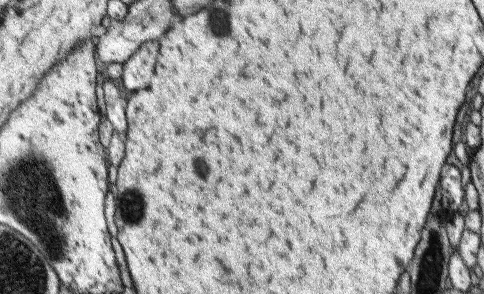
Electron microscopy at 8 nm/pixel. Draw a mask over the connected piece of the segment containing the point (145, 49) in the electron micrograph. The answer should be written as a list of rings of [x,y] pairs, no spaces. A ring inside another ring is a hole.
[[[150,40],[141,45],[140,49],[124,65],[123,76],[120,77],[124,87],[130,91],[146,89],[150,85],[150,79],[154,75],[156,59],[158,59],[158,40]]]

